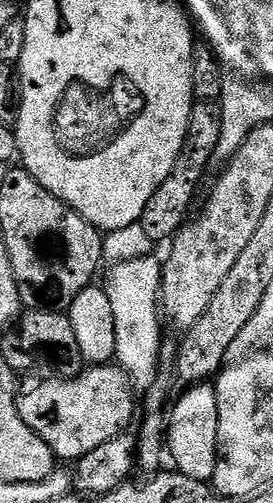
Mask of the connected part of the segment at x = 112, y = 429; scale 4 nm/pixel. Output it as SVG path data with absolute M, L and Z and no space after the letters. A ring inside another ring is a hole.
M92 364L73 378L49 377L49 382L40 382L28 391L17 393L18 416L34 428L42 440L52 449L57 459L75 463L77 458L94 452L106 440L125 433L132 417L138 414L138 394L132 389L130 376L115 364Z

